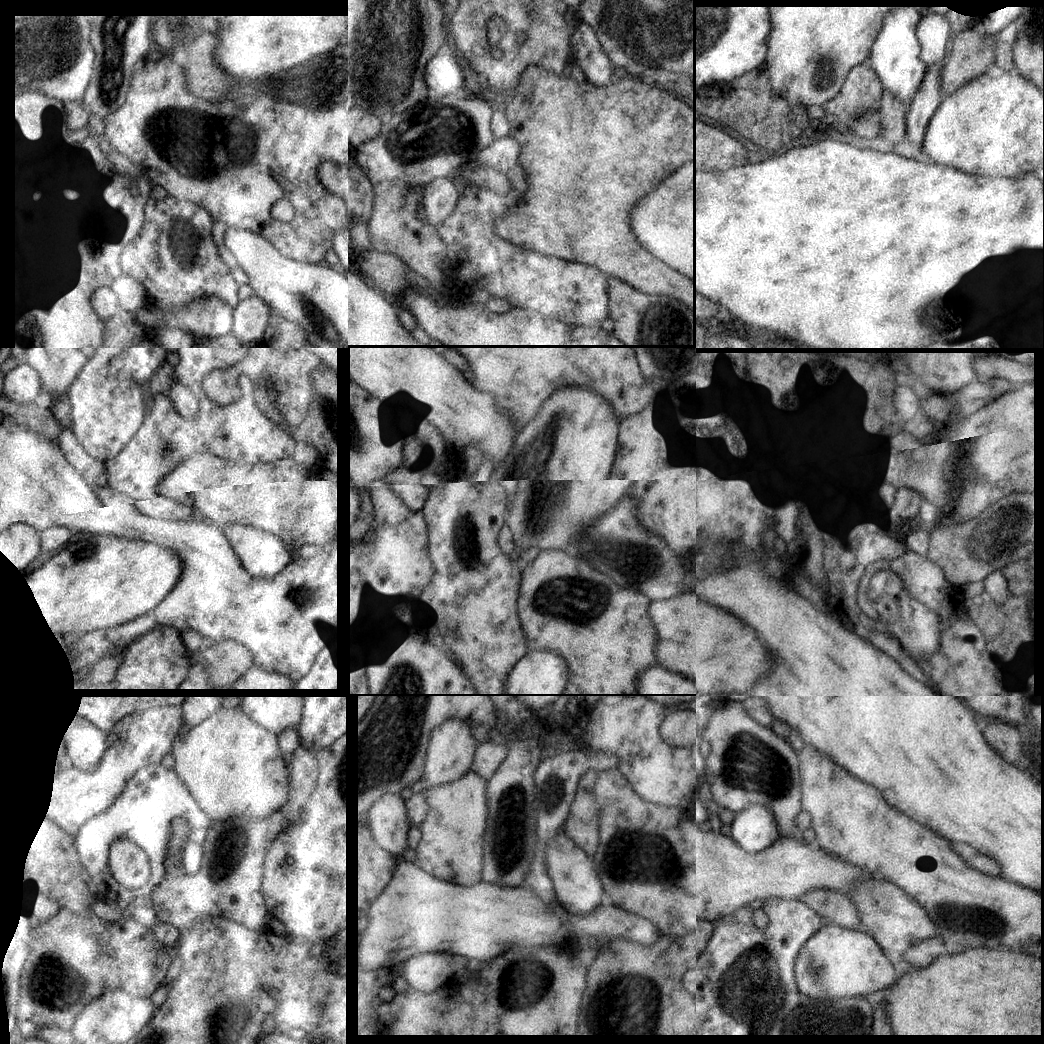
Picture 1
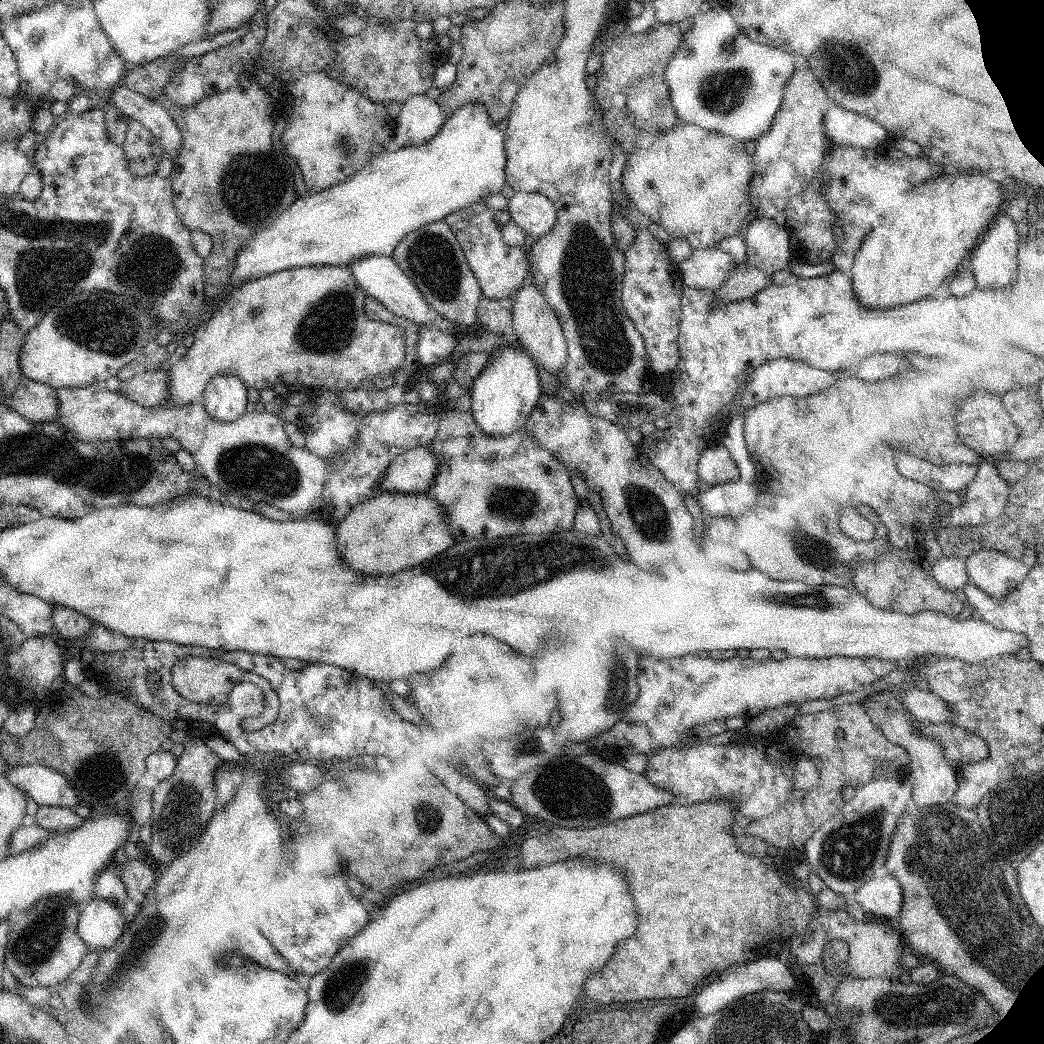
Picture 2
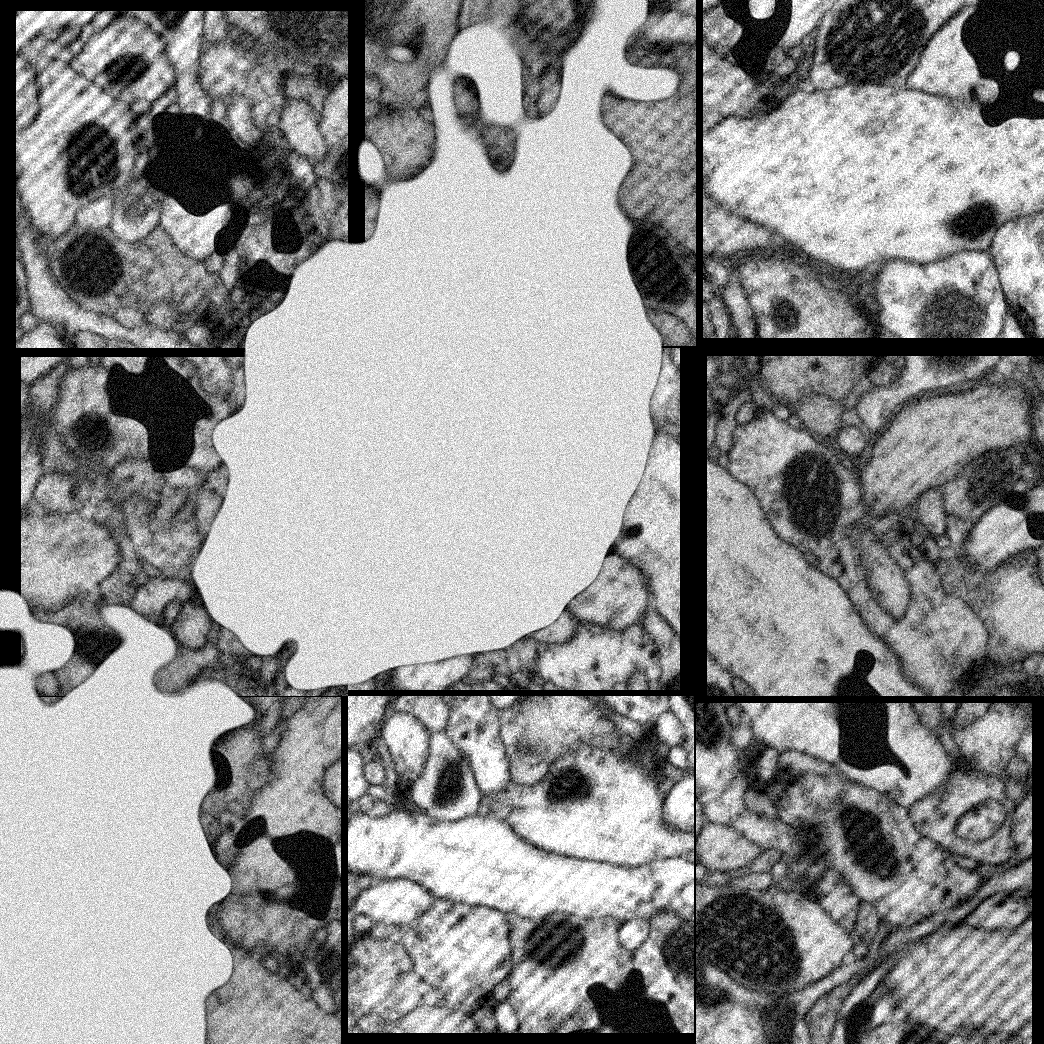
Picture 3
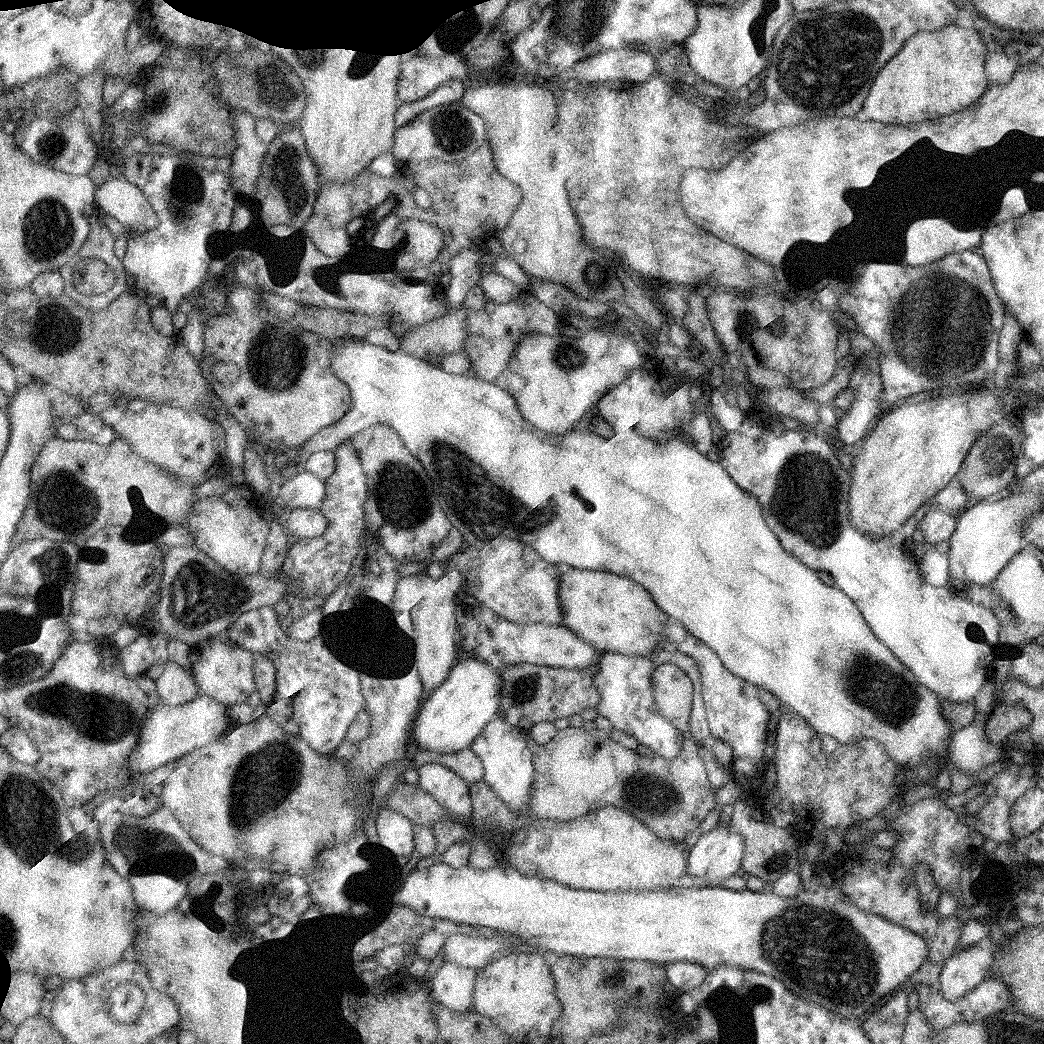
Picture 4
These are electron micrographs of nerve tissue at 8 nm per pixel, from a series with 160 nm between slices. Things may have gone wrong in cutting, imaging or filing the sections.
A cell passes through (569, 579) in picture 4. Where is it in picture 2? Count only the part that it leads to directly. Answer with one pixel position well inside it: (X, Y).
(388, 532)

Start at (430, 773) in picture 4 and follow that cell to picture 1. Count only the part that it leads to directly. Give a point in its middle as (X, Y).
(452, 846)

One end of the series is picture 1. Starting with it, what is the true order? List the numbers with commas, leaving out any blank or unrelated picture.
1, 2, 3, 4

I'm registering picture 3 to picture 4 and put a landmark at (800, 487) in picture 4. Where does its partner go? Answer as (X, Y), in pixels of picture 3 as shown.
(798, 483)

